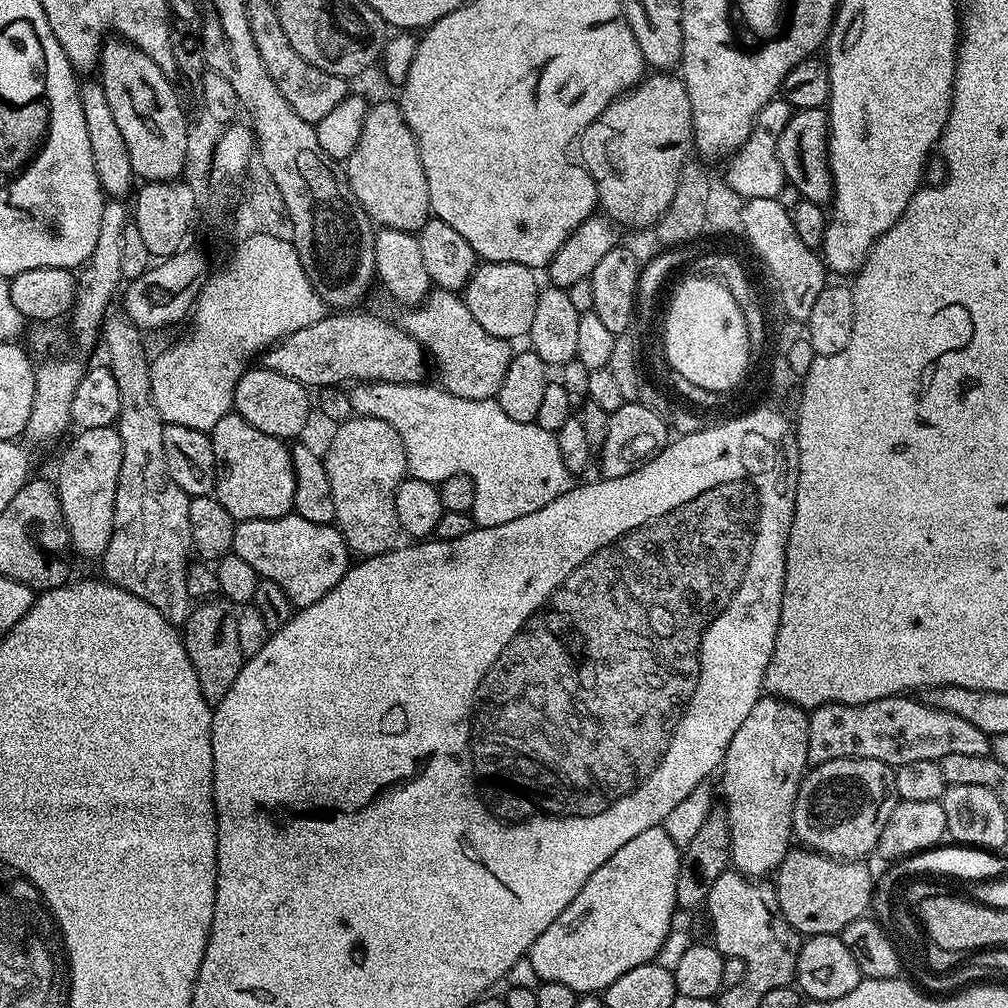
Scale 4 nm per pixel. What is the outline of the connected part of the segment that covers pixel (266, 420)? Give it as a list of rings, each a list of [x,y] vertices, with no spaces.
[[[263,366],[249,367],[238,378],[232,406],[239,416],[254,426],[254,430],[262,430],[262,434],[270,434],[288,442],[296,438],[291,436],[298,435],[308,424],[308,392],[305,385],[286,374]]]

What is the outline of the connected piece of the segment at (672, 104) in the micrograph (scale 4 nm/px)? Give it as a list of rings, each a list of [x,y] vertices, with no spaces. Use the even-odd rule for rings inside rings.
[[[664,70],[645,75],[629,92],[623,92],[617,100],[610,102],[610,106],[606,106],[606,110],[602,110],[602,114],[598,114],[598,118],[594,118],[594,122],[590,122],[590,126],[586,126],[578,137],[578,160],[596,183],[599,207],[603,215],[621,229],[651,229],[670,206],[674,190],[678,190],[680,177],[684,175],[684,159],[693,143],[692,111],[683,79],[672,75],[676,74]]]

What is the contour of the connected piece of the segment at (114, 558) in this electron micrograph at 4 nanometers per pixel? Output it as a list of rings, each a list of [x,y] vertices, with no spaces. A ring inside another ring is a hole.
[[[124,314],[104,317],[102,342],[104,338],[104,348],[108,351],[106,366],[115,375],[120,394],[120,419],[114,426],[122,438],[122,470],[118,474],[118,490],[114,498],[114,526],[102,557],[102,576],[107,583],[116,584],[150,602],[150,606],[154,606],[154,610],[158,610],[158,614],[162,614],[170,623],[183,626],[194,607],[192,595],[186,590],[186,574],[194,552],[190,534],[190,497],[182,490],[182,486],[178,486],[178,482],[174,482],[174,478],[170,478],[170,470],[166,466],[166,450],[162,450],[165,422],[158,414],[158,406],[154,406],[152,401],[150,356],[144,353],[140,336],[141,329]]]

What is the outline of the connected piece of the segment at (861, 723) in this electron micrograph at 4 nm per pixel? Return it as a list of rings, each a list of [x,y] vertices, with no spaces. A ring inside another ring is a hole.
[[[901,694],[887,696],[865,704],[823,704],[820,708],[811,709],[808,717],[808,762],[809,765],[825,764],[831,760],[877,760],[890,765],[906,762],[926,762],[946,758],[946,754],[978,754],[987,756],[990,752],[990,738],[978,726],[958,718],[958,714],[938,710],[927,702],[919,704],[911,700],[911,695]]]

